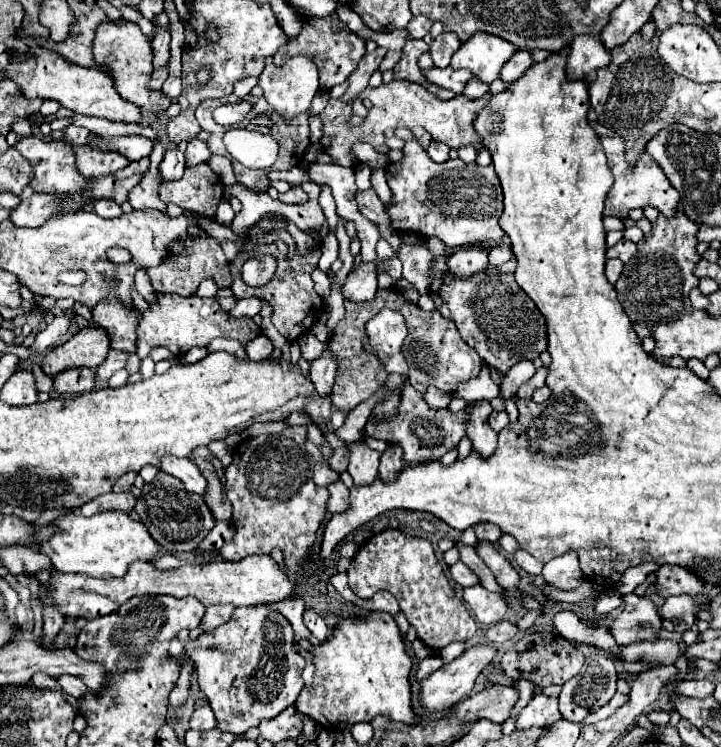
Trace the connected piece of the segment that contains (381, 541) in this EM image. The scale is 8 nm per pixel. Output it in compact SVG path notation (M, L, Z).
M385 529L359 547L347 575L351 591L361 599L371 599L377 591L393 593L401 611L417 629L419 639L431 649L443 649L453 641L469 641L477 631L475 619L465 603L455 597L455 591L435 557L433 545L425 539L411 537L399 529Z

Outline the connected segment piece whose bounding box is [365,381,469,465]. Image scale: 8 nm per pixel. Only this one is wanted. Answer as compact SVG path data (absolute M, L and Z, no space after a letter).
M408 381L403 385L401 391L401 405L399 413L383 423L373 423L369 421L365 425L365 433L375 439L383 439L387 443L395 443L403 449L403 459L407 465L419 465L419 463L429 463L441 459L447 451L455 449L465 435L465 425L469 423L469 413L459 411L451 413L449 409L431 409L423 401L421 393L415 391Z

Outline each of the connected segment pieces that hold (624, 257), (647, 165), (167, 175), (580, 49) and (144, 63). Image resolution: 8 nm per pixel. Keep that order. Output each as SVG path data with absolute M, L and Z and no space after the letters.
M621 239L619 243L615 243L613 247L607 247L607 257L617 257L623 263L627 263L633 253L635 253L635 243L625 241L625 239Z
M597 121L591 123L591 129L597 133L597 137L599 137L601 145L603 145L603 151L607 155L609 169L611 169L611 173L615 177L615 183L613 183L613 187L607 193L605 211L603 213L619 217L619 219L627 219L631 209L651 205L651 207L657 207L665 217L675 217L677 215L677 205L679 205L679 193L673 189L673 185L669 183L669 179L665 177L665 173L661 171L661 167L655 163L655 159L651 155L647 155L647 153L641 153L639 161L631 169L629 163L627 163L627 159L625 159L623 139L615 131L599 125Z
M169 149L159 165L159 171L163 175L163 181L171 181L171 179L181 179L183 171L185 171L185 157L179 149Z
M581 35L573 39L567 53L567 79L585 81L591 71L609 65L609 51L603 47L601 39Z
M125 19L101 23L101 27L97 27L95 31L93 55L99 67L107 67L111 71L115 87L123 99L139 103L141 109L153 115L165 113L165 109L171 105L171 99L163 91L149 89L149 81L153 73L153 49L151 49L151 41L141 33L137 23Z

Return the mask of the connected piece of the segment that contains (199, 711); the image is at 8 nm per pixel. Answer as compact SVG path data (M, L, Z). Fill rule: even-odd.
M203 705L203 707L197 707L193 711L193 715L189 717L189 727L195 729L195 731L209 731L215 727L215 717L213 717L213 711L209 705Z

